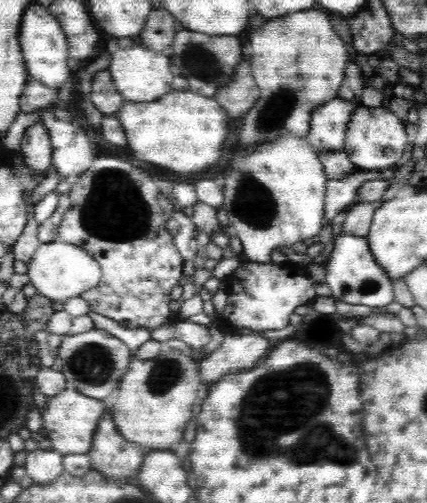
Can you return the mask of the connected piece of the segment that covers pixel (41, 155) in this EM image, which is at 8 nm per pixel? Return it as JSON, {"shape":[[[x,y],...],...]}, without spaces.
{"shape":[[[33,124],[25,130],[20,143],[23,162],[27,163],[40,184],[50,166],[52,166],[53,147],[48,129],[43,124]]]}

